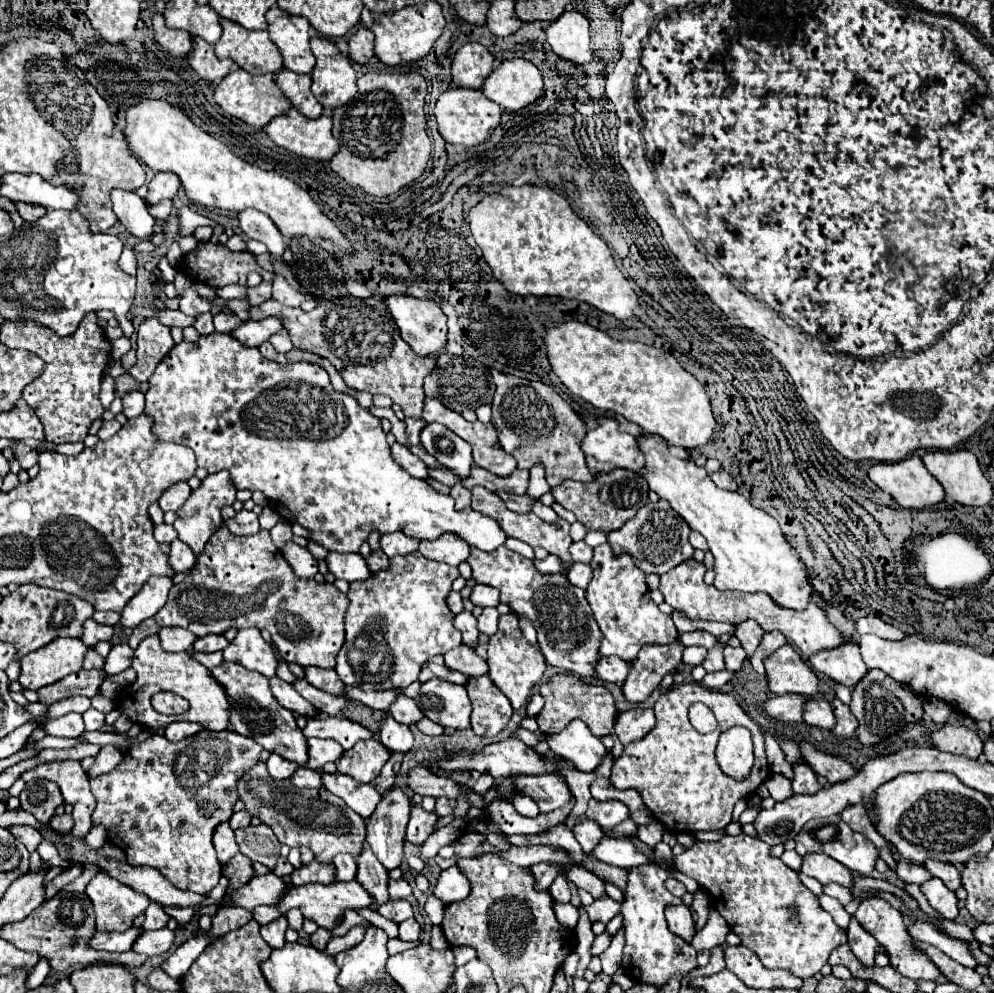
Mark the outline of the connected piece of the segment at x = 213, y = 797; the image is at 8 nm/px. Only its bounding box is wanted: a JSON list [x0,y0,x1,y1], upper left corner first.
[90,729,262,893]

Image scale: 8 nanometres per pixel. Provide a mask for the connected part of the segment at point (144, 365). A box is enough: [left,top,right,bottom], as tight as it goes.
[126,317,174,381]

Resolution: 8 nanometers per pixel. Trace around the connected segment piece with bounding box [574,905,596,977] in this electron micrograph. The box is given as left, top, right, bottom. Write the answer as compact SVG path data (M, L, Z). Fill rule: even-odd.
M582 905L578 907L578 913L580 913L580 919L578 919L578 925L576 925L574 933L576 933L576 937L578 937L576 953L580 955L580 965L578 965L575 977L583 977L588 963L590 963L590 959L592 959L592 955L590 955L590 945L592 945L592 941L594 941L596 935L594 935L594 931L592 931L592 923L590 923L590 919L588 919L588 913L586 913L586 909L584 909Z

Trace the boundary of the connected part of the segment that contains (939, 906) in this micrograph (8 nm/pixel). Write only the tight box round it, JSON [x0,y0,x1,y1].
[922,877,958,919]

